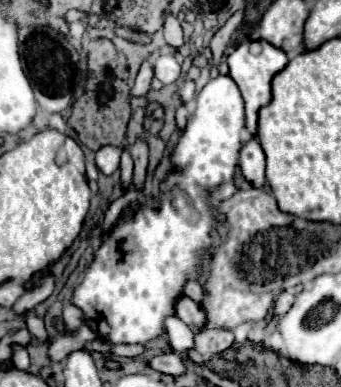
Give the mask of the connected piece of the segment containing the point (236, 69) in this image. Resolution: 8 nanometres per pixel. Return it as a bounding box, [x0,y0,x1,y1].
[229,40,287,134]

